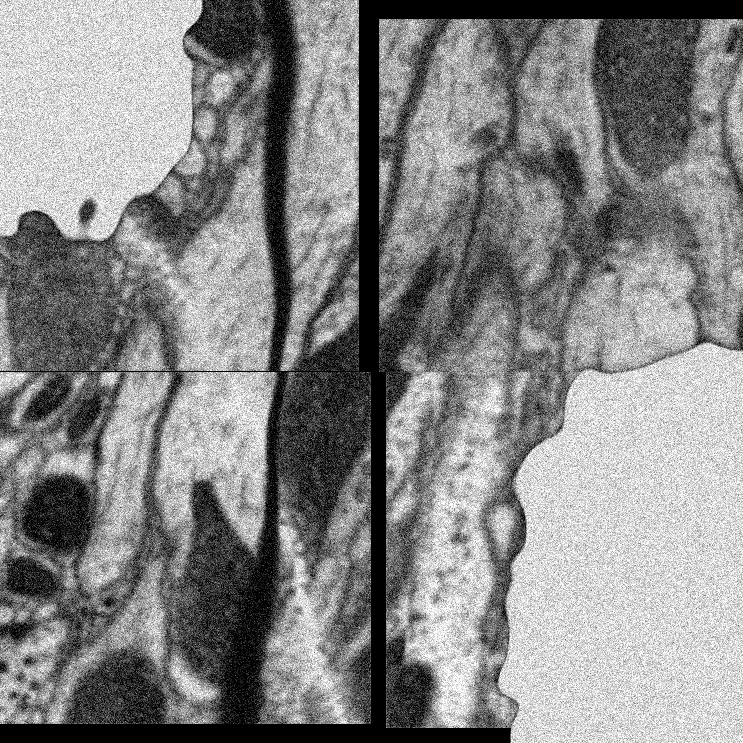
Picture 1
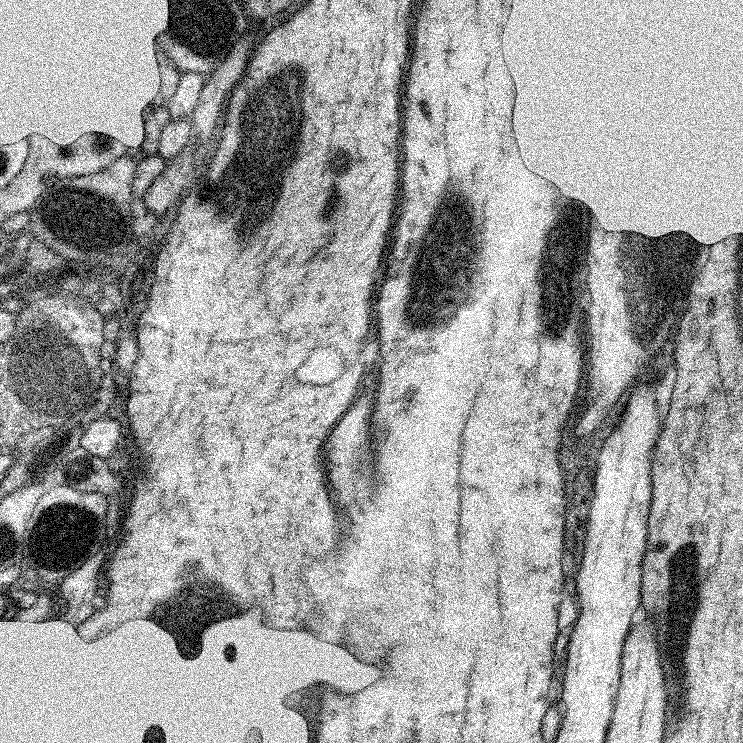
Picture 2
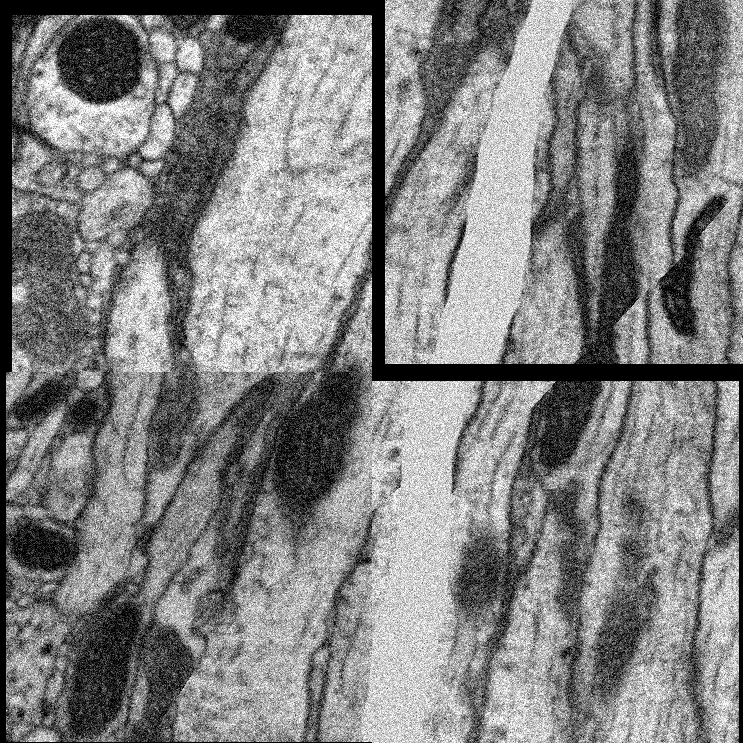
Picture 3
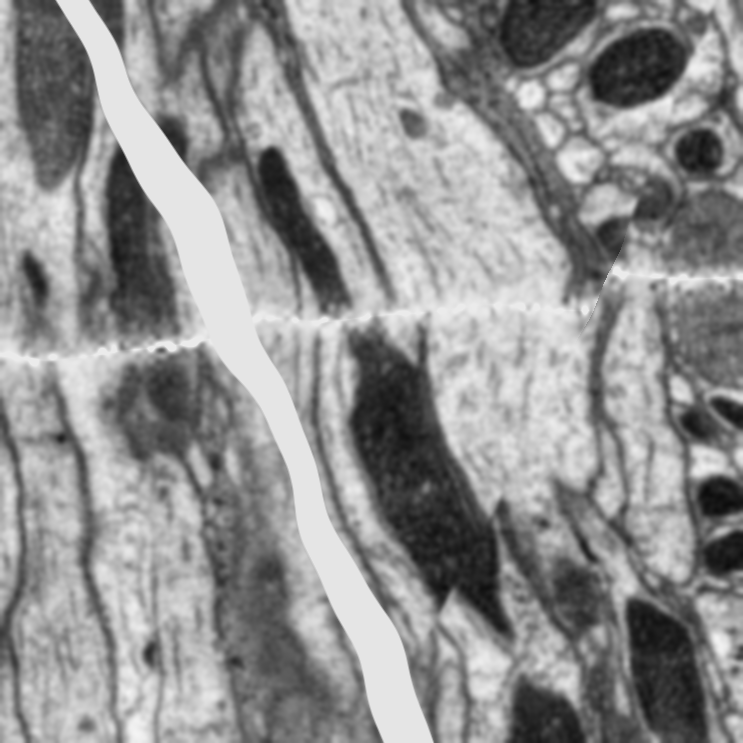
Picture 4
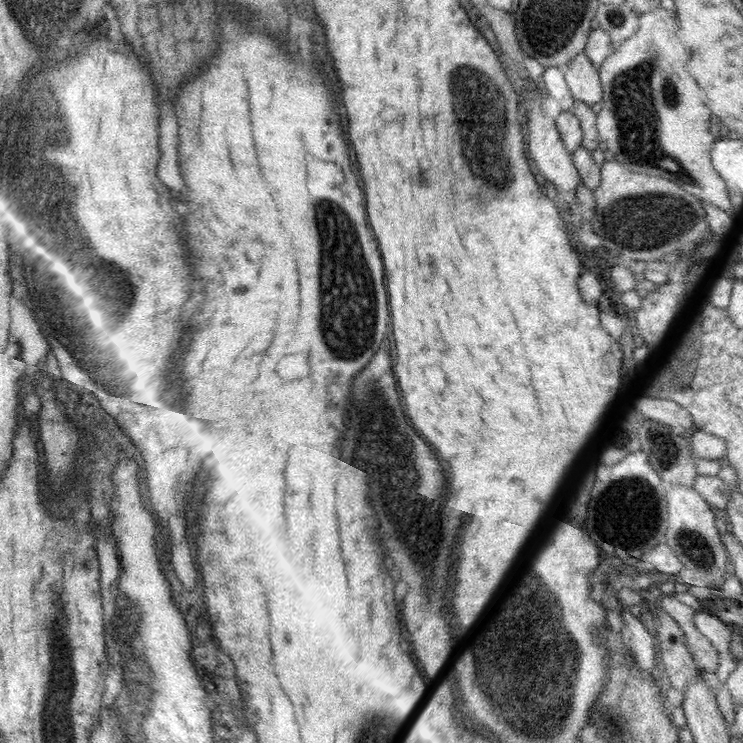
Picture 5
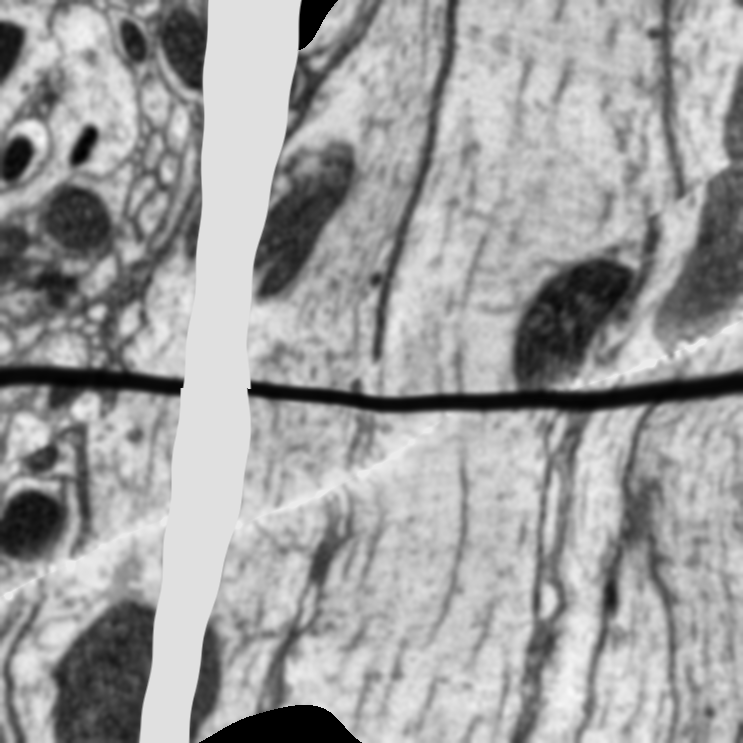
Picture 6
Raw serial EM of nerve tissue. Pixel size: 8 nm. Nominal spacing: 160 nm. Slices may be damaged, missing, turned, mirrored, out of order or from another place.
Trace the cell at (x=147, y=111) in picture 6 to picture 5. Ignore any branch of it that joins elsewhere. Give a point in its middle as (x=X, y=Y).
(x=582, y=79)

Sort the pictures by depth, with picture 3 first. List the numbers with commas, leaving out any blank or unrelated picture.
3, 4, 1, 5, 2, 6

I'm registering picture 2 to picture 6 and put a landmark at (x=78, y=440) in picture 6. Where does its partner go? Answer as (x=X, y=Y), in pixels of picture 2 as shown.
(x=112, y=459)

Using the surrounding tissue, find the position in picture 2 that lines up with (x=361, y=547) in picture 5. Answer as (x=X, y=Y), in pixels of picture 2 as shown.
(x=394, y=544)

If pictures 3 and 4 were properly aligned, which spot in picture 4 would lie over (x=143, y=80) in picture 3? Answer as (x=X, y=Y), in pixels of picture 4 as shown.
(x=588, y=95)

